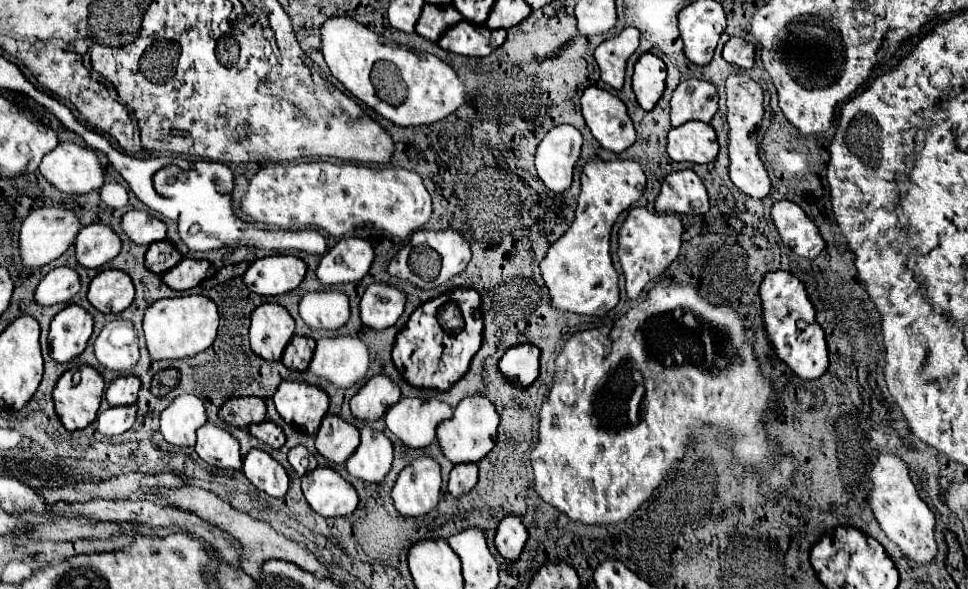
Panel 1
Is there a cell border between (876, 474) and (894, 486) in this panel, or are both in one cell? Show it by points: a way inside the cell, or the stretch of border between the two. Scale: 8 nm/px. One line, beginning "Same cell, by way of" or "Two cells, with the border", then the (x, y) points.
Same cell, by way of (886, 481)

